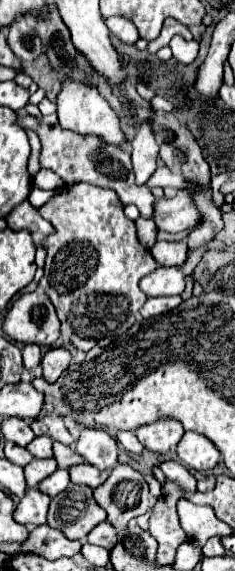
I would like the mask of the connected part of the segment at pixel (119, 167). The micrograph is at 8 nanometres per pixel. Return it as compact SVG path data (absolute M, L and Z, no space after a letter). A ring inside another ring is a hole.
M32 115L20 117L18 123L24 129L34 129L42 141L42 155L40 155L40 165L46 169L52 169L54 173L58 173L66 183L92 183L98 187L108 187L114 189L116 195L120 197L120 201L124 205L132 203L140 209L140 215L146 219L152 219L152 211L154 211L154 197L150 193L150 189L146 185L136 185L134 181L134 173L132 173L132 163L130 163L130 153L122 151L116 145L108 145L104 143L100 137L96 135L78 135L74 131L66 131L60 127L58 117L56 115L48 115L42 117L42 123L38 125L38 119Z

